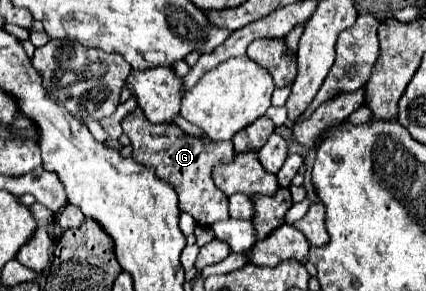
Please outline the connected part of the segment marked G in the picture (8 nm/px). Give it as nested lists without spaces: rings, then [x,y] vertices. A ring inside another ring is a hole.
[[[141,109],[131,111],[121,121],[123,133],[131,139],[133,159],[141,165],[153,167],[161,181],[167,181],[179,195],[179,209],[193,215],[193,219],[209,227],[219,219],[227,219],[227,195],[219,191],[211,179],[211,169],[217,163],[231,161],[235,149],[231,141],[213,141],[209,137],[191,137],[177,125],[153,125]]]

